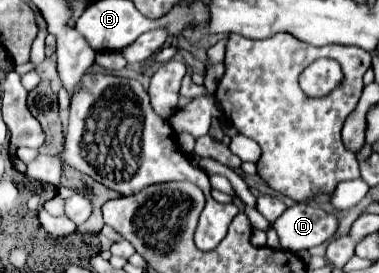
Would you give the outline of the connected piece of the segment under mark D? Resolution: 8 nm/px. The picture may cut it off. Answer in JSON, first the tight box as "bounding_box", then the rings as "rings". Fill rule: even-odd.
{"bounding_box":[275,203,337,251],"rings":[[[295,203],[275,223],[281,247],[287,251],[301,251],[325,241],[331,241],[337,231],[337,217],[311,203]]]}

